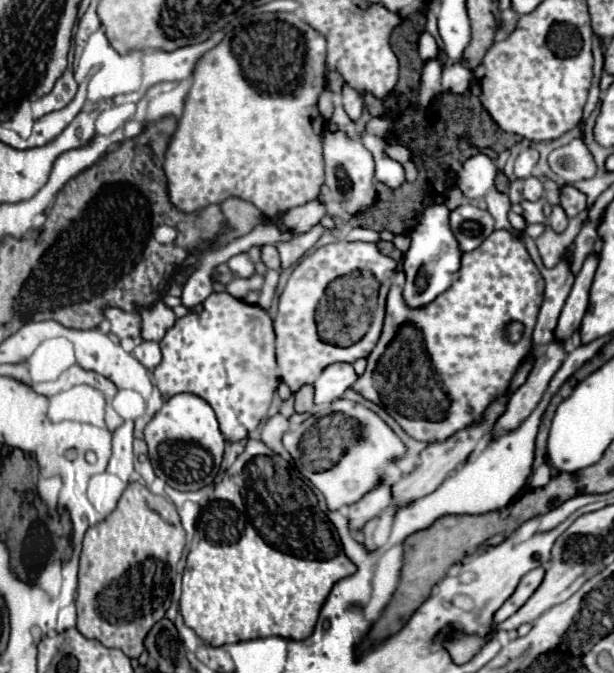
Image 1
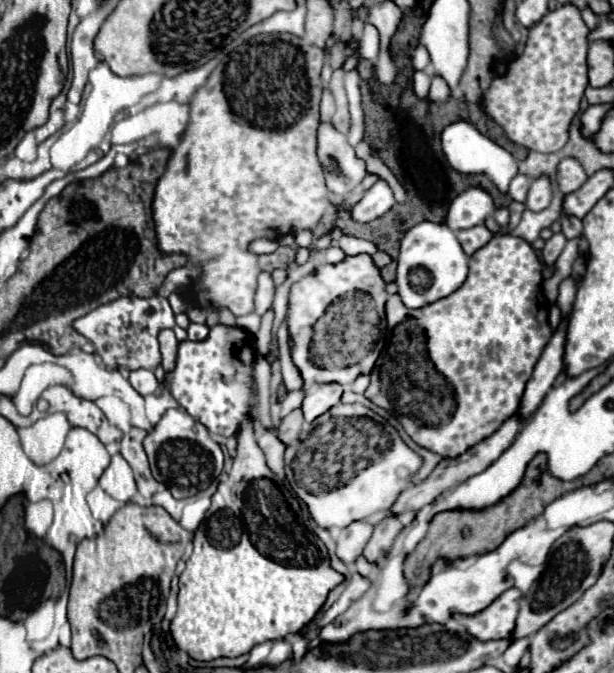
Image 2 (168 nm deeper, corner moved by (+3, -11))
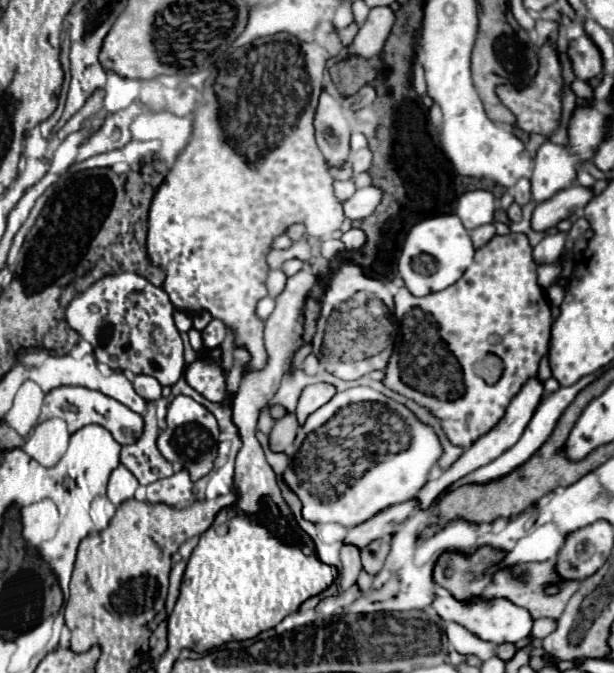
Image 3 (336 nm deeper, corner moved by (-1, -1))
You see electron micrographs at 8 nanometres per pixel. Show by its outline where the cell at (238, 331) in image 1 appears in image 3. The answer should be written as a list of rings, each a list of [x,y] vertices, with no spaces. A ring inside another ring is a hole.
[[[221,346],[201,350],[197,360],[185,368],[185,380],[207,400],[225,408],[231,406],[233,396],[225,390],[227,372],[221,366]]]

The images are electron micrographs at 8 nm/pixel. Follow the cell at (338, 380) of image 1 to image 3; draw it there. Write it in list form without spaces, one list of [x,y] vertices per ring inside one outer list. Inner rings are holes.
[[[319,382],[319,384],[311,384],[303,390],[301,398],[299,398],[299,404],[297,404],[297,418],[299,422],[303,424],[307,420],[309,414],[313,414],[317,408],[321,408],[323,404],[327,404],[333,396],[335,396],[335,386],[331,384],[325,384],[325,382]]]

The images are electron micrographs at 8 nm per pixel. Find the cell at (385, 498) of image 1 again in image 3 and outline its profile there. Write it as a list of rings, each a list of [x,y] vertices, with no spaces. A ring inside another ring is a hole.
[[[343,544],[341,546],[341,580],[339,580],[339,586],[343,590],[347,590],[351,584],[357,582],[357,576],[361,572],[361,550],[353,544]]]

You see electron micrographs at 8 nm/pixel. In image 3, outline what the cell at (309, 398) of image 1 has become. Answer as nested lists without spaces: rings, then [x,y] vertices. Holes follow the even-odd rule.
[[[293,412],[285,414],[283,418],[279,418],[275,422],[271,434],[269,434],[271,450],[275,450],[275,452],[287,452],[293,446],[297,430],[299,430],[299,422],[297,422],[297,416]]]

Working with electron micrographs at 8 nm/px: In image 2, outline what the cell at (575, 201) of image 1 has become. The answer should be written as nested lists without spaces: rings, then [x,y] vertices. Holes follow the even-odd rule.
[[[565,216],[561,218],[561,228],[563,228],[563,234],[567,240],[571,238],[577,238],[583,234],[583,224],[579,218],[573,218],[573,216]]]

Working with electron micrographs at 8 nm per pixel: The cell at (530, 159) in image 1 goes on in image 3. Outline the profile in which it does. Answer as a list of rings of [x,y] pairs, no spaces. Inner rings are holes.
[[[529,178],[517,180],[517,184],[515,184],[509,192],[513,194],[513,198],[515,198],[515,202],[517,202],[519,206],[527,204],[527,202],[531,200],[531,182],[529,182]]]

